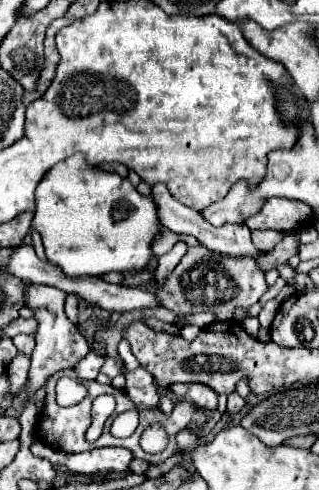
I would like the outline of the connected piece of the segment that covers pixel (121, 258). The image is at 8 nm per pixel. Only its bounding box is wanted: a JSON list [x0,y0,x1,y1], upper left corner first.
[33,153,161,277]

